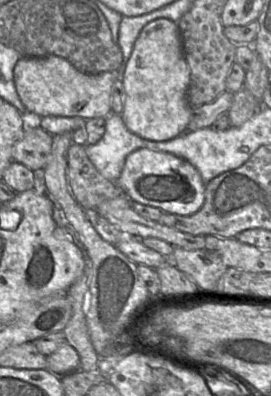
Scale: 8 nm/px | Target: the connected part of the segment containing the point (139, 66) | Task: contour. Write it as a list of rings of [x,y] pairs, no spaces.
[[[159,18],[145,25],[134,44],[122,83],[125,101],[120,116],[130,132],[147,140],[168,141],[187,131],[193,110],[187,98],[190,69],[176,22]]]

